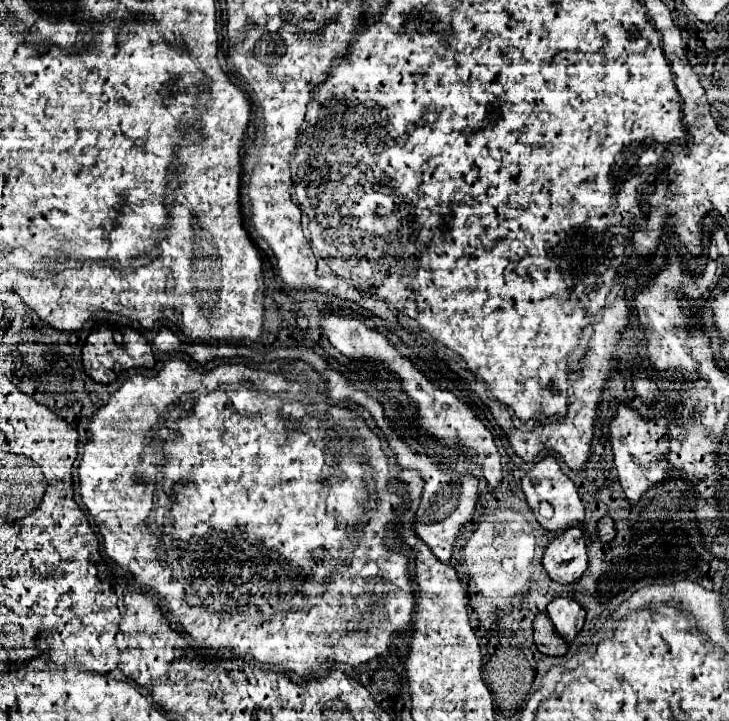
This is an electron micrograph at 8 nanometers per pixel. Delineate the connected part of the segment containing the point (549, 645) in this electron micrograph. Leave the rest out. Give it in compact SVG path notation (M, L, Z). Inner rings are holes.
M540 613L534 619L534 643L540 653L552 655L552 657L566 655L566 651L568 651L568 643L554 631L546 613Z

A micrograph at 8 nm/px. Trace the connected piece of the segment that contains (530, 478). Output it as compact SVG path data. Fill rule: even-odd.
M544 457L540 463L534 465L534 469L530 469L524 479L522 479L522 491L526 495L526 501L528 501L528 507L532 509L532 513L536 515L538 523L546 529L546 531L552 531L552 533L560 533L560 531L566 531L570 527L578 527L578 529L584 529L586 527L586 513L584 513L584 503L580 501L578 497L578 491L574 487L574 483L562 473L562 469L558 467L558 461L554 457ZM546 501L554 507L554 517L552 519L546 519L538 513L538 507L540 503Z

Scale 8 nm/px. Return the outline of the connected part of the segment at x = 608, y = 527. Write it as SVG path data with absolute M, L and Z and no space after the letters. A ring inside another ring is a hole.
M604 517L604 519L598 523L598 539L604 541L604 543L610 543L614 537L616 537L614 521L612 521L610 517Z

